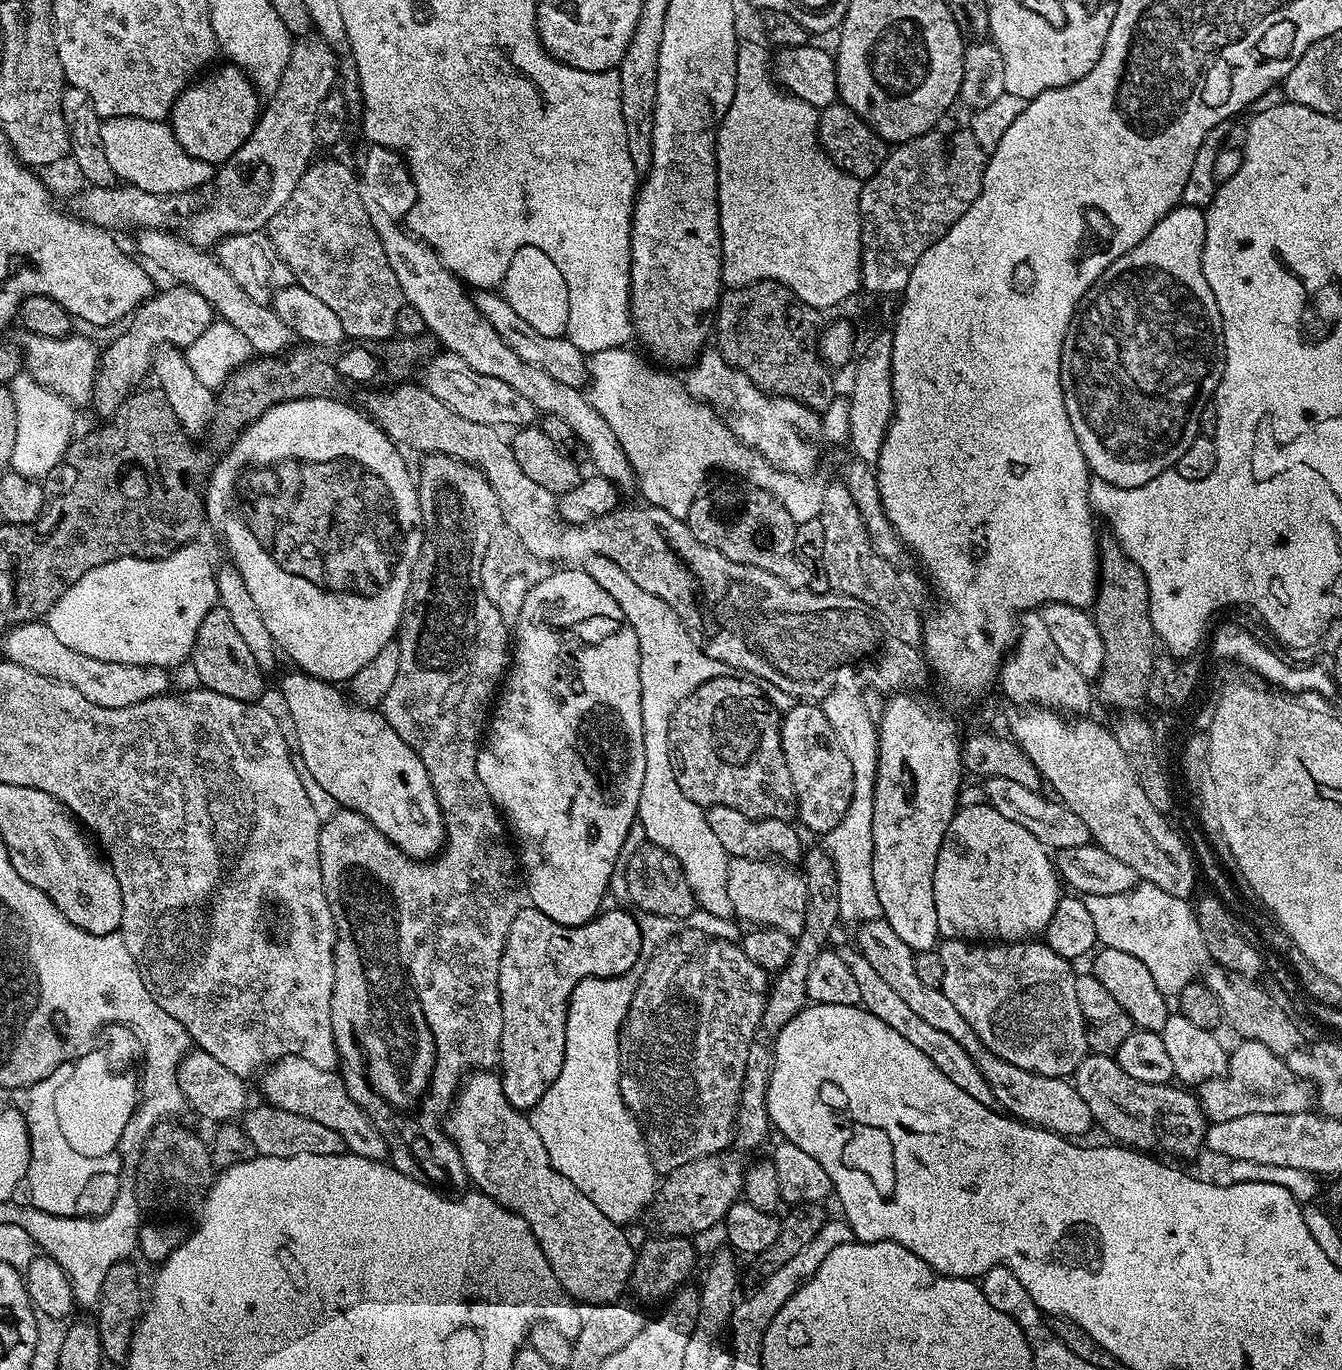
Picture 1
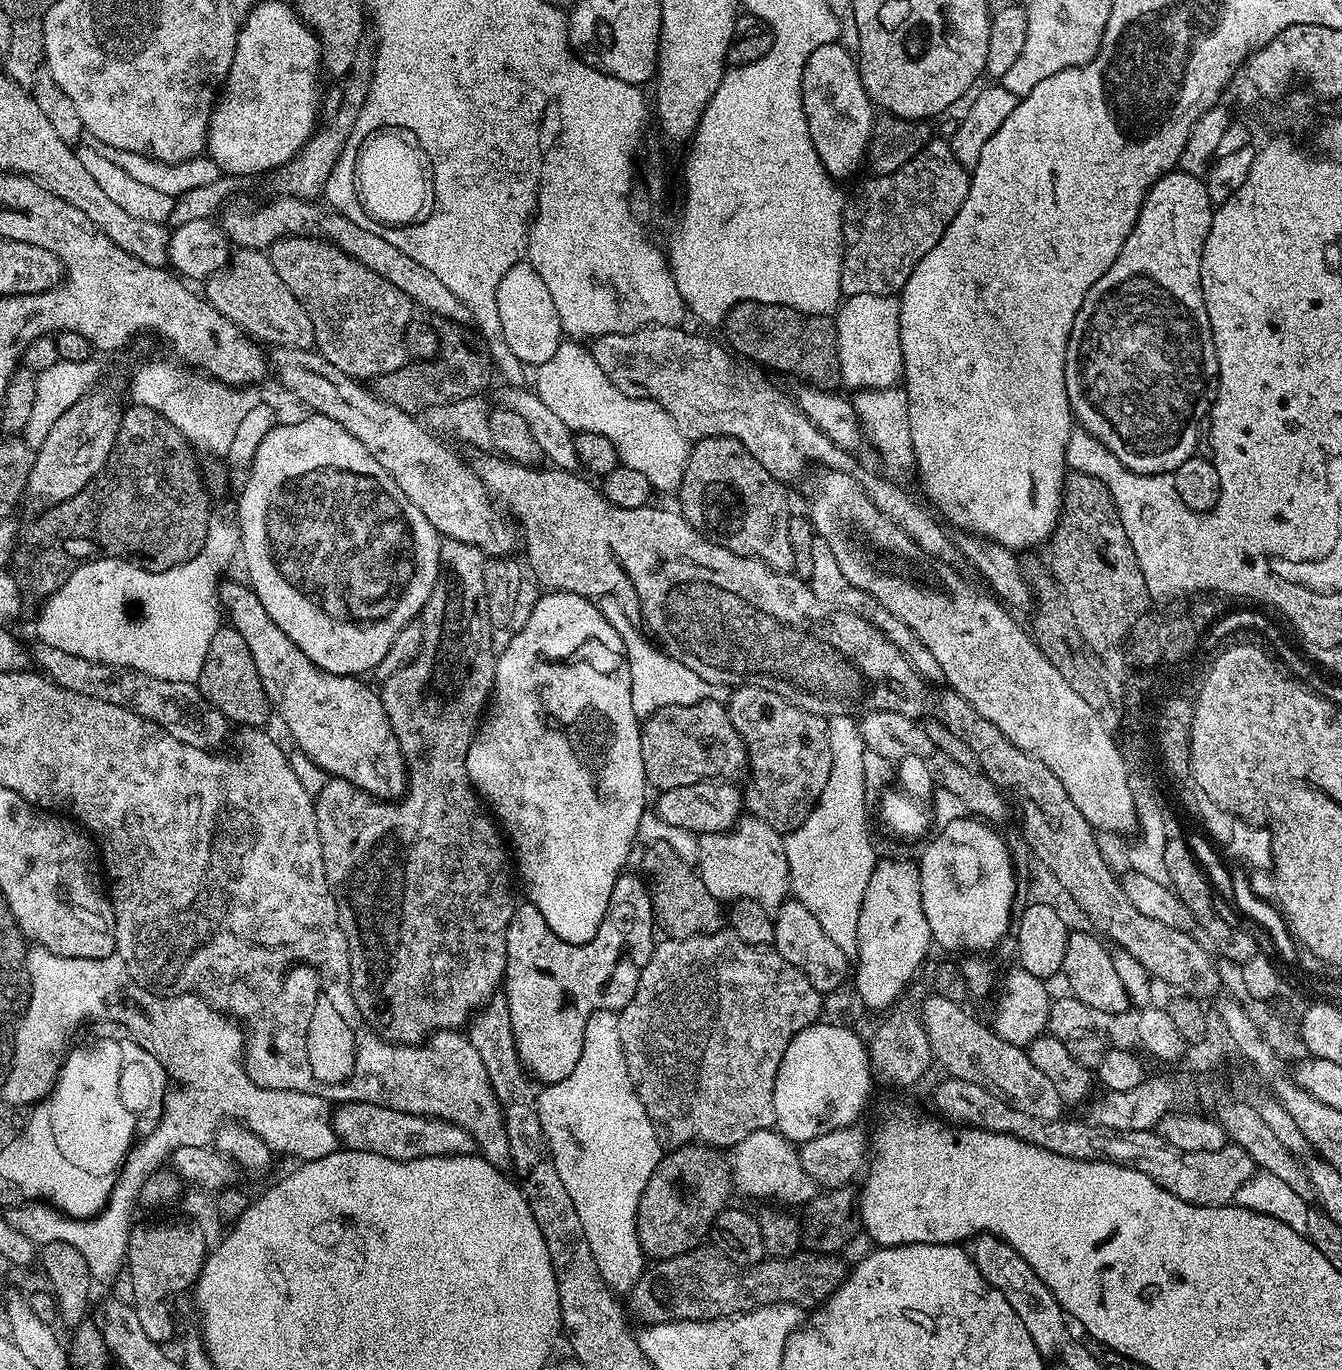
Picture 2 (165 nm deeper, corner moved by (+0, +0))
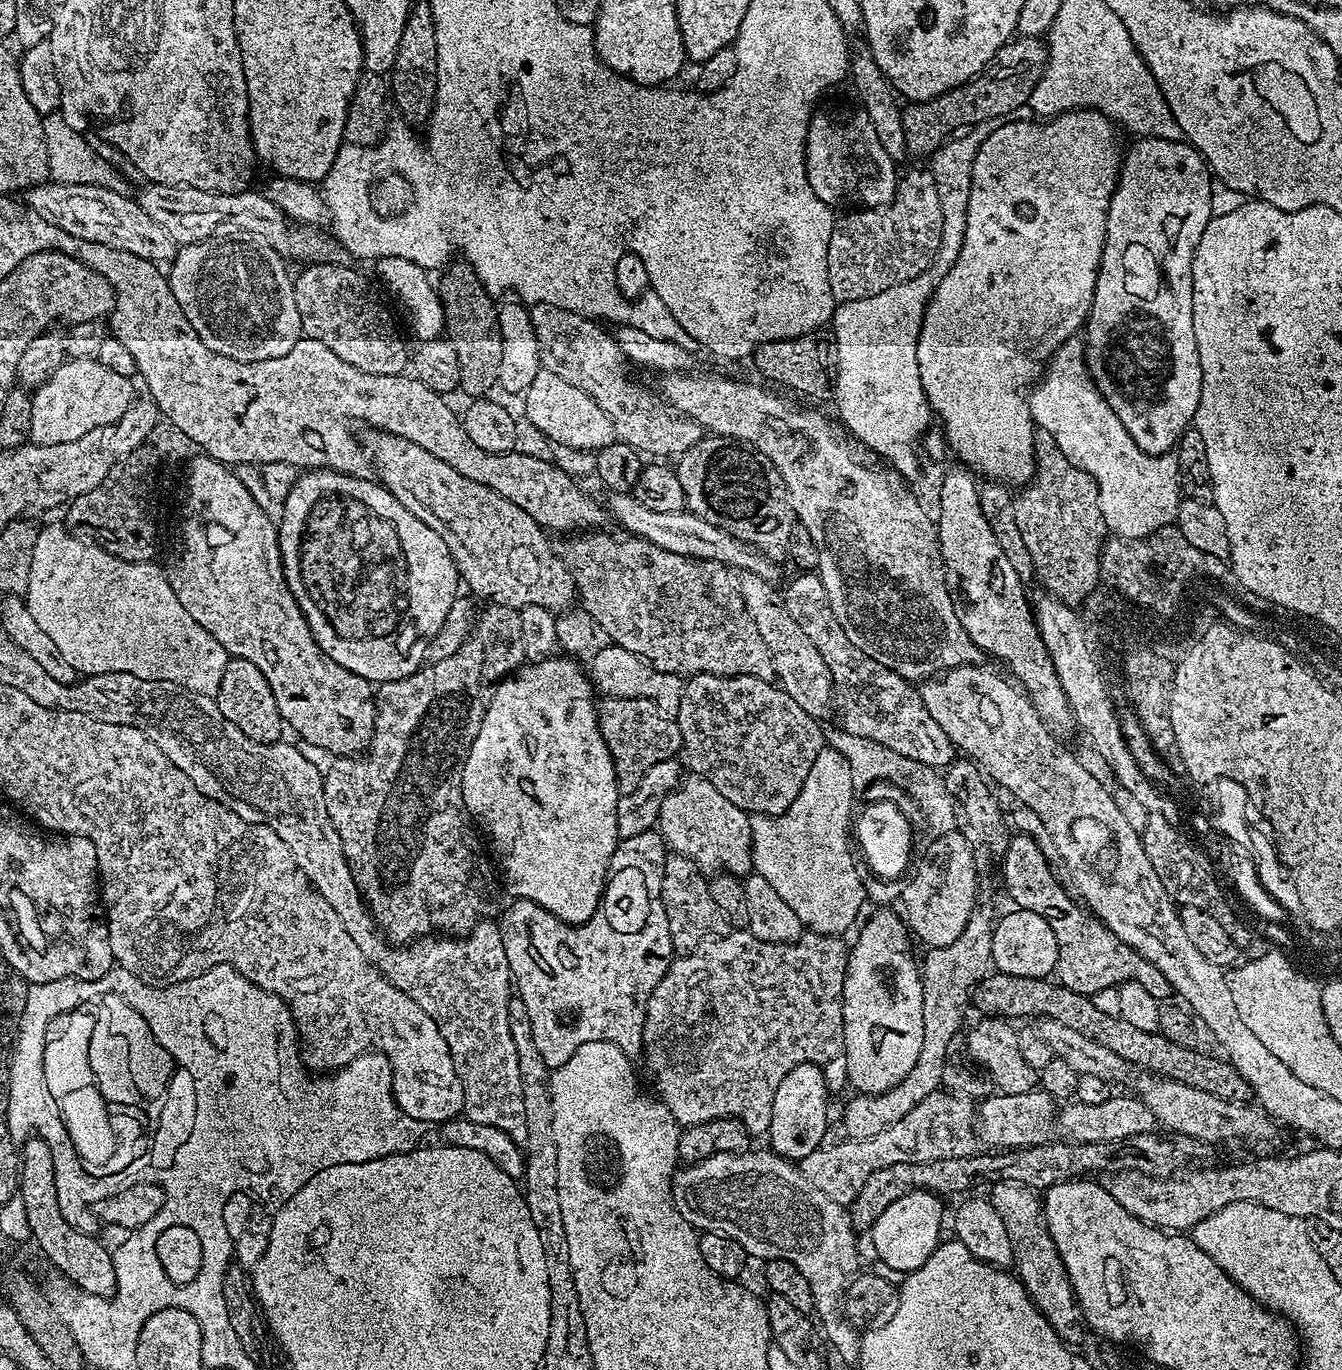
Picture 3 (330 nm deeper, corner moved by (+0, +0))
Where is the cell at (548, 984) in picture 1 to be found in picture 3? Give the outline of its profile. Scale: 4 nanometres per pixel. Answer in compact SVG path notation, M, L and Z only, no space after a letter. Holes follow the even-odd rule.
M649 830L620 840L612 855L610 875L605 879L600 904L585 924L568 924L550 914L550 910L519 898L511 901L504 917L499 917L512 982L530 1018L534 1046L538 1046L538 1054L542 1054L542 1062L546 1062L549 1070L561 1068L570 1054L586 1042L605 1040L625 1050L631 1049L631 1044L641 1045L650 994L654 986L662 982L674 959L670 922L666 922L666 910L662 910L660 897L665 855L666 845L659 831Z

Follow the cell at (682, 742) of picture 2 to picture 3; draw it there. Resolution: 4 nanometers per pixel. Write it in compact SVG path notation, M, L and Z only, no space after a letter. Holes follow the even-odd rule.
M629 696L627 698L608 698L605 699L605 704L602 703L598 708L598 719L600 721L600 732L604 735L604 741L608 744L608 749L612 751L612 761L616 767L616 778L621 787L624 790L631 790L637 788L640 784L640 780L646 774L646 770L650 770L652 766L663 760L671 760L681 751L681 740L679 734L679 726L676 724L675 719L665 709L661 708L660 705L655 704L652 700L647 700L641 696Z

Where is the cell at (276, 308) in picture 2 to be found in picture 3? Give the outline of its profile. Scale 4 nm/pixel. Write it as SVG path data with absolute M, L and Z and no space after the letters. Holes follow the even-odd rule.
M224 230L219 234L207 236L204 240L193 240L191 244L183 245L170 262L169 268L172 269L167 269L166 275L170 290L174 290L174 298L178 298L178 306L181 308L182 314L186 314L186 318L192 329L198 334L198 338L202 338L202 342L206 342L206 346L210 350L214 350L214 354L234 358L243 364L257 364L266 358L282 358L282 354L290 354L290 350L294 350L294 346L302 338L298 302L294 298L294 276L291 271L288 273L287 266L289 267L285 257L279 256L274 249L266 246L266 242L262 242L254 234L239 230Z

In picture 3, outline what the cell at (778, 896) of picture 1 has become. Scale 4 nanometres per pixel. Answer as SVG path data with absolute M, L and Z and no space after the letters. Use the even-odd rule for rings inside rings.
M689 778L660 802L658 831L671 851L690 858L705 874L744 878L753 871L752 821L748 813L721 796L710 782Z

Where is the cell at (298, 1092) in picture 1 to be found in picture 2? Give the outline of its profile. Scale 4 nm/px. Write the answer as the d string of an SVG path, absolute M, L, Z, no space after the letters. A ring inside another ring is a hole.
M341 1103L331 1113L332 1129L339 1143L354 1152L369 1152L391 1160L417 1160L435 1156L470 1156L477 1151L474 1138L462 1126L433 1116L406 1114L377 1104Z

